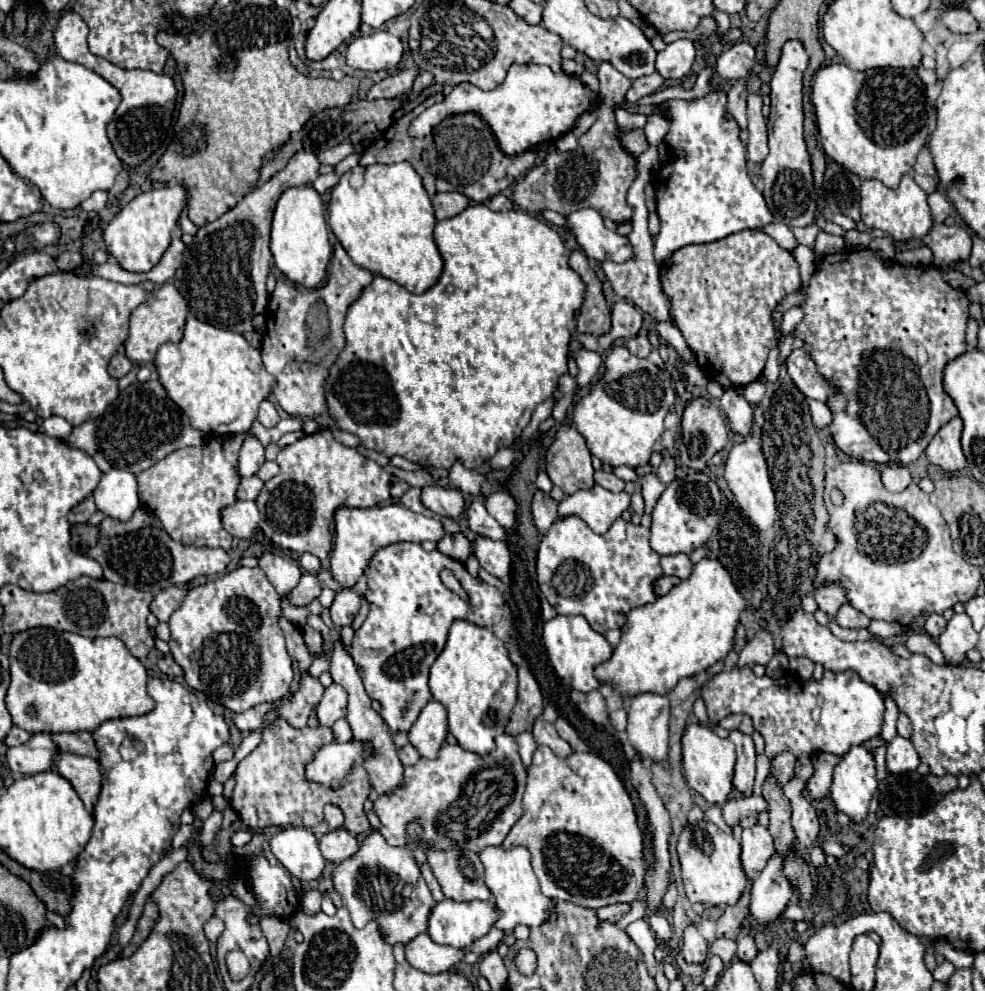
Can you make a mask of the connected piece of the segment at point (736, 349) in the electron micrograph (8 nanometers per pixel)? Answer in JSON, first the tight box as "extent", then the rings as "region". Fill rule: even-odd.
{"extent":[661,229,801,389],"region":[[[747,229],[713,243],[677,249],[671,259],[661,263],[661,285],[663,293],[671,299],[671,321],[681,331],[705,377],[721,383],[725,389],[737,389],[757,381],[763,373],[767,353],[777,345],[773,313],[785,295],[801,287],[801,277],[799,263],[789,251],[781,249],[761,229]]]}

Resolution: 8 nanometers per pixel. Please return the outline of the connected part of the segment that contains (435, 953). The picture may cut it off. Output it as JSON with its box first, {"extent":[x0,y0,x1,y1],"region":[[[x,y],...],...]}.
{"extent":[405,933,465,973],"region":[[[427,933],[417,935],[411,943],[407,943],[405,955],[407,955],[407,961],[423,973],[451,971],[453,967],[463,963],[463,957],[465,957],[463,949],[439,947],[437,943],[431,941]]]}

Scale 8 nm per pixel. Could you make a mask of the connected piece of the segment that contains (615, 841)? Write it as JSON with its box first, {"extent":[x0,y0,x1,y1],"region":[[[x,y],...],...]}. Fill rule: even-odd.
{"extent":[503,745,647,909],"region":[[[539,745],[535,749],[535,755],[533,755],[533,763],[527,771],[527,789],[525,789],[525,795],[523,795],[523,817],[511,827],[509,835],[505,837],[503,841],[503,849],[511,849],[511,847],[527,847],[531,851],[531,863],[533,863],[533,869],[535,869],[535,875],[541,883],[541,891],[551,897],[551,899],[561,899],[561,901],[569,901],[569,903],[575,903],[575,905],[581,905],[581,907],[591,907],[591,909],[599,909],[599,907],[605,907],[605,905],[611,905],[611,903],[631,903],[633,899],[637,899],[639,891],[645,887],[645,873],[647,873],[647,865],[643,861],[643,835],[641,835],[641,829],[637,825],[637,815],[635,815],[635,807],[633,807],[633,801],[631,797],[627,795],[619,775],[613,771],[613,767],[601,759],[599,755],[595,753],[571,753],[569,757],[561,759],[557,757],[549,747],[545,745]]]}

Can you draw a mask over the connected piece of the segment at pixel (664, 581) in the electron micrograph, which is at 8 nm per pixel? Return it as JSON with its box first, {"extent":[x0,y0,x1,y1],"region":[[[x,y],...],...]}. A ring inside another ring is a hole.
{"extent":[653,575,681,595],"region":[[[667,575],[659,577],[659,579],[655,581],[655,585],[653,585],[655,595],[665,595],[665,593],[669,593],[669,591],[671,591],[671,587],[675,587],[679,581],[681,581],[679,577],[667,577]]]}

